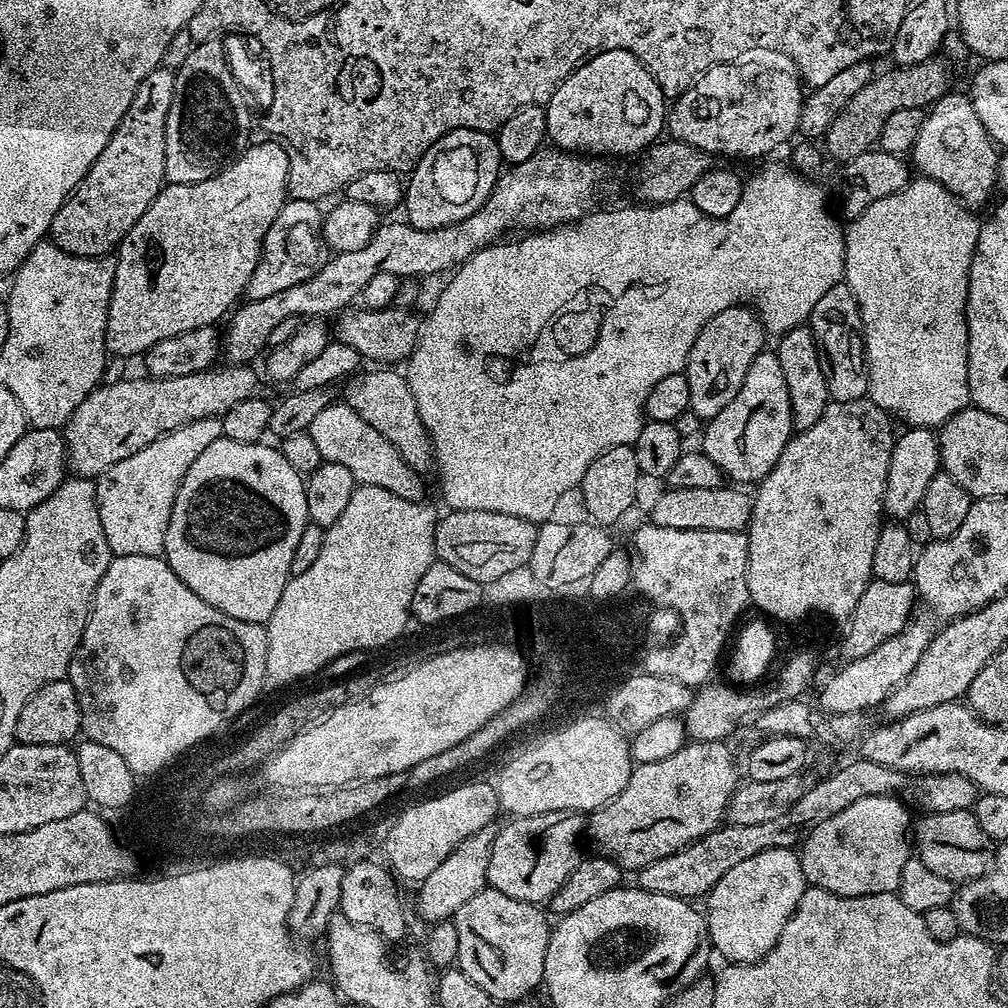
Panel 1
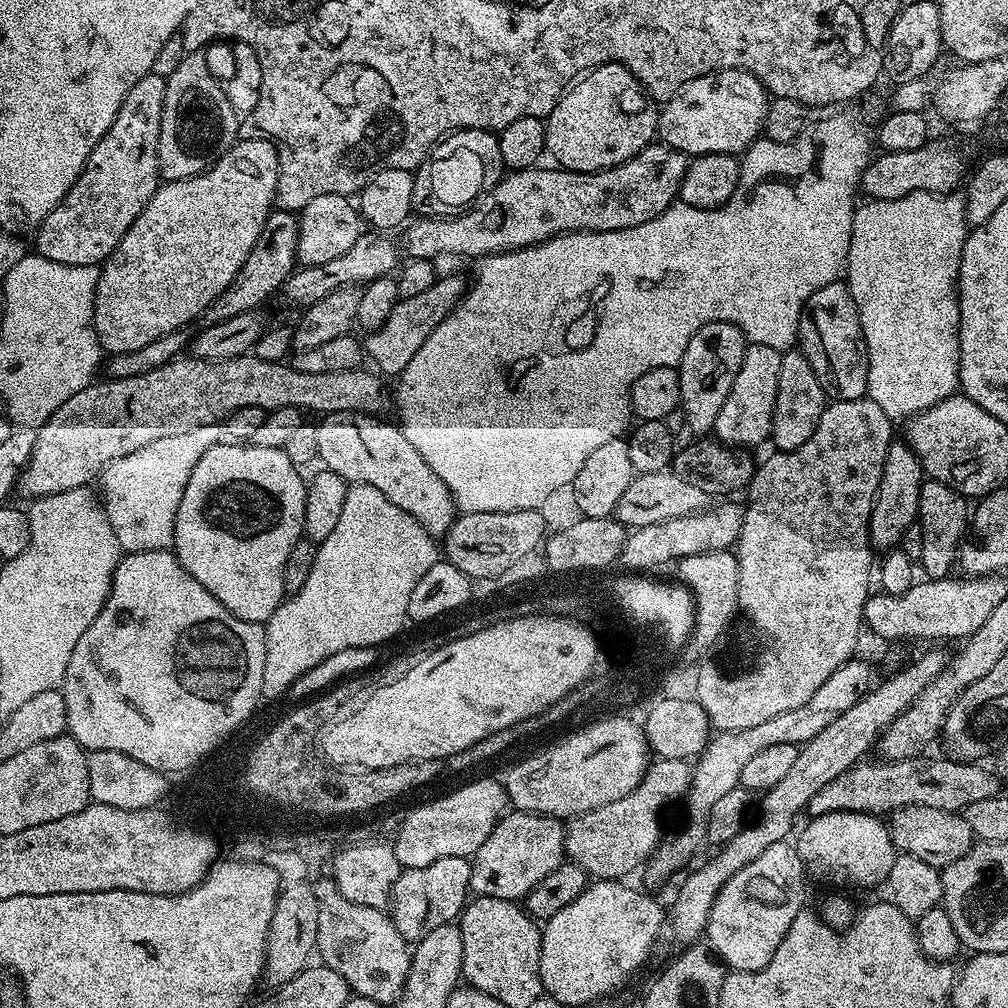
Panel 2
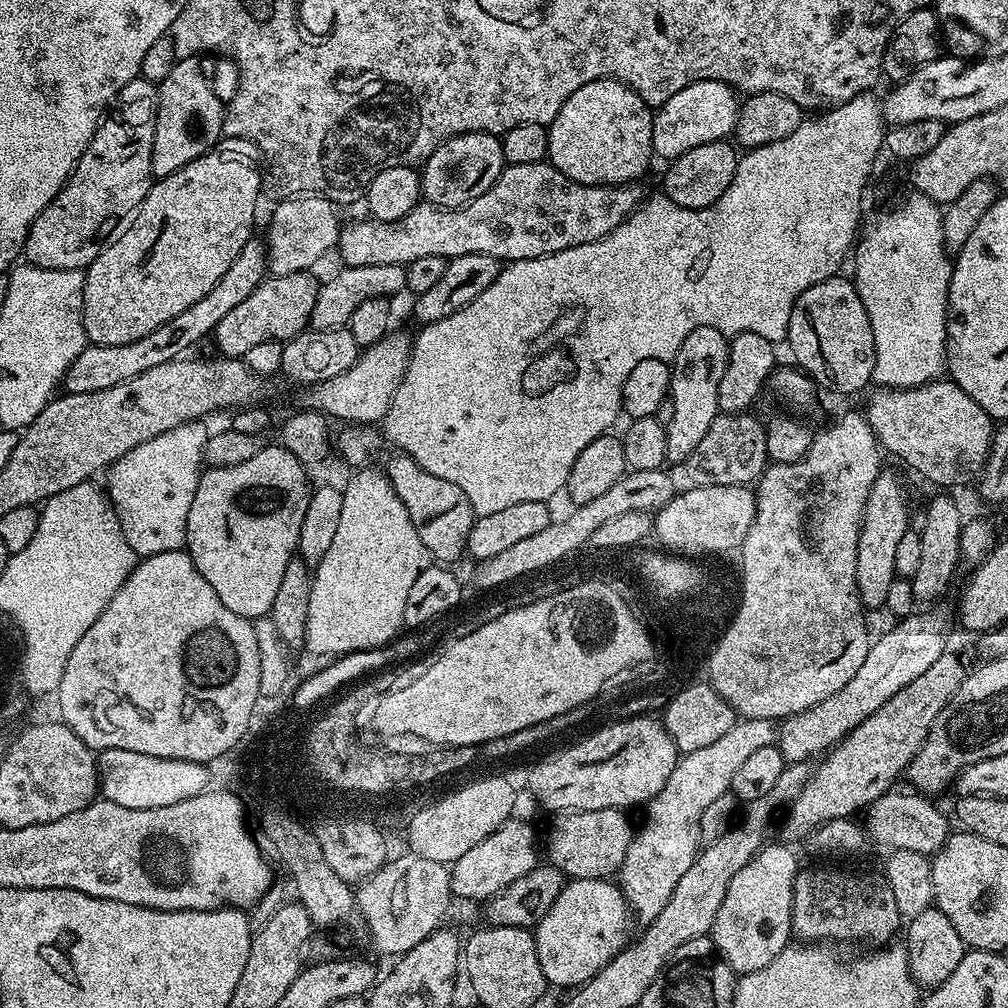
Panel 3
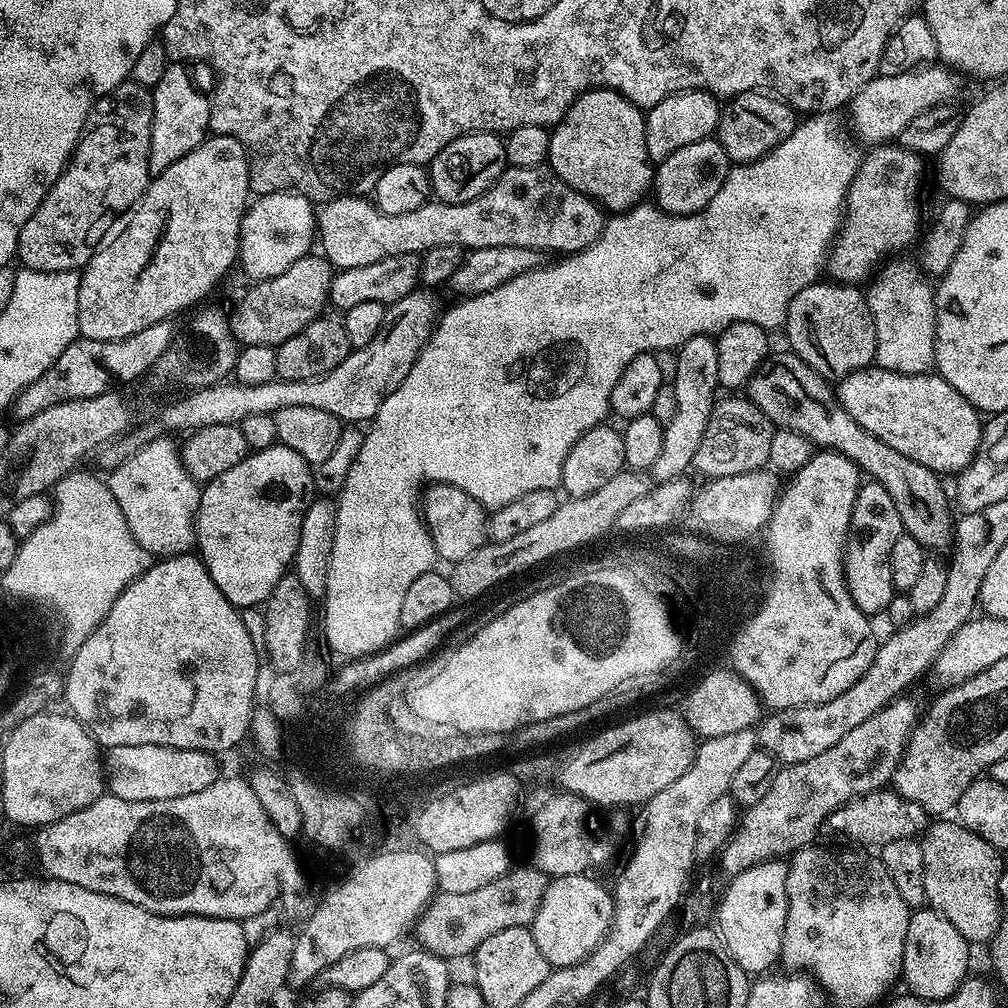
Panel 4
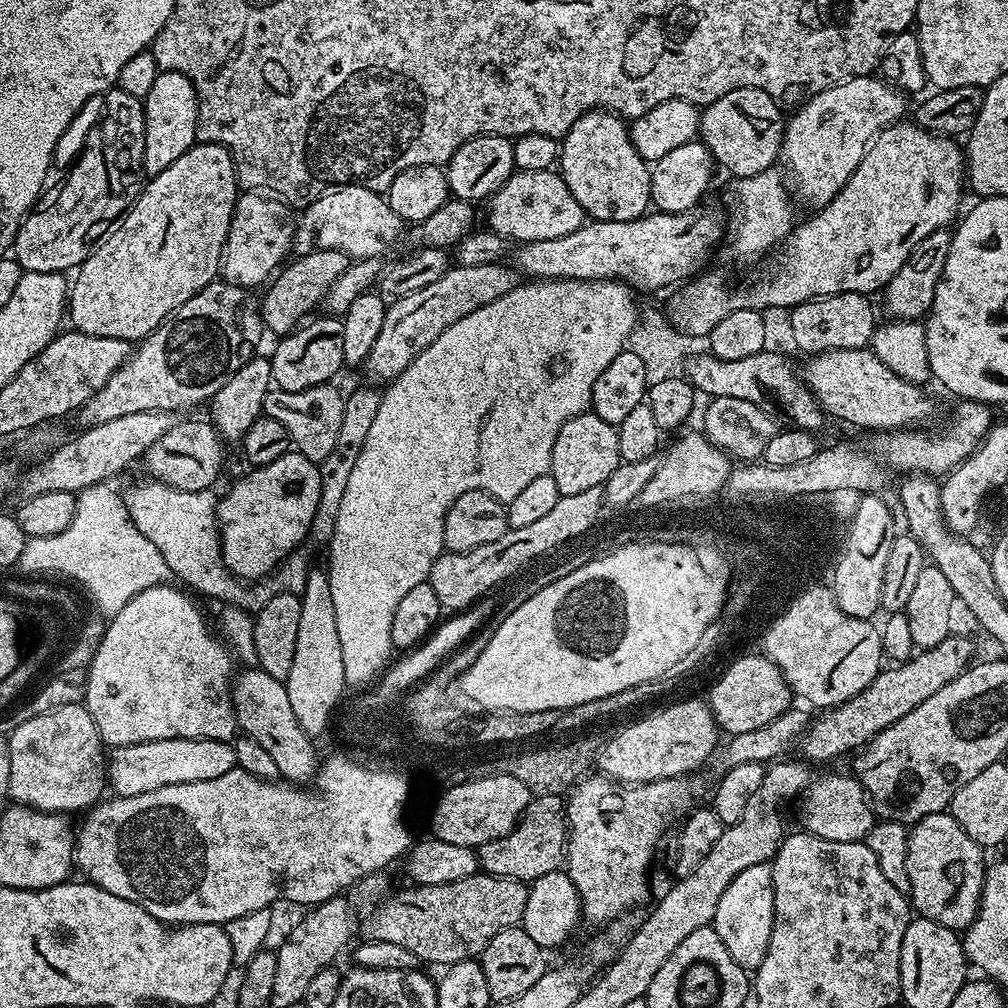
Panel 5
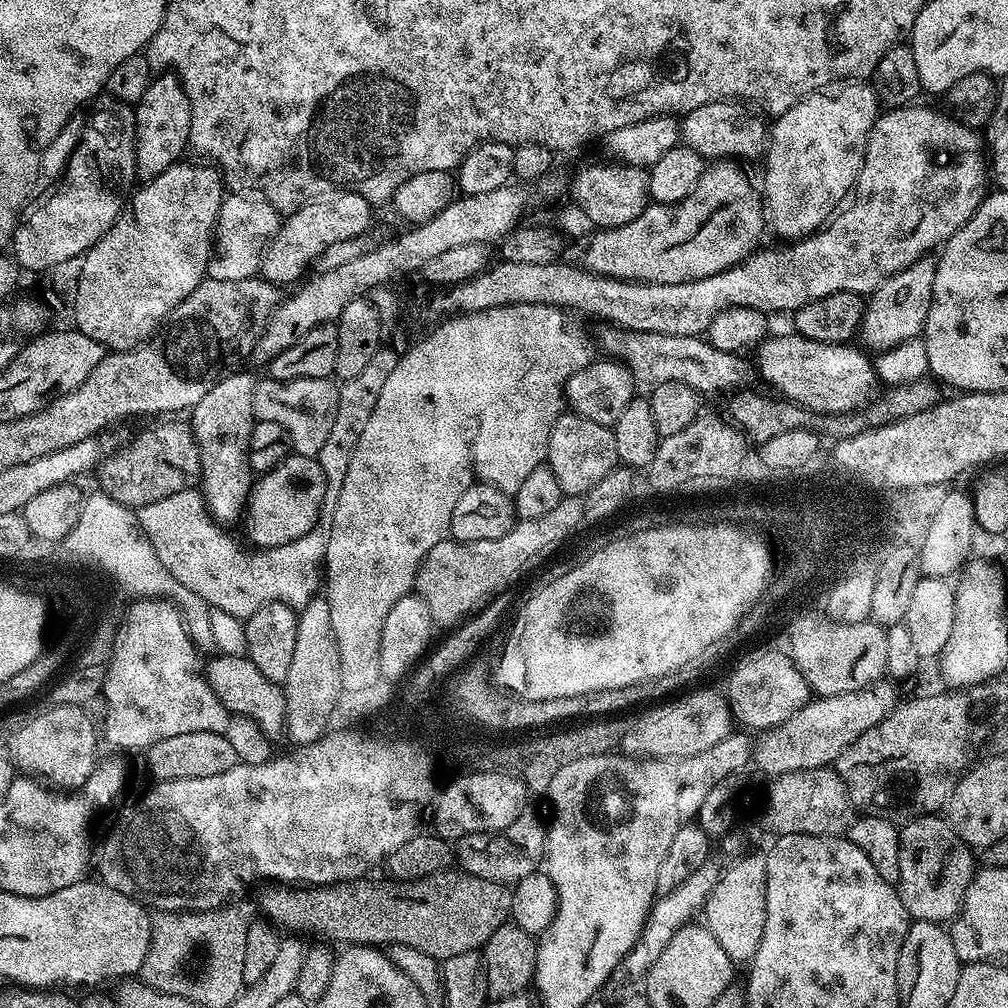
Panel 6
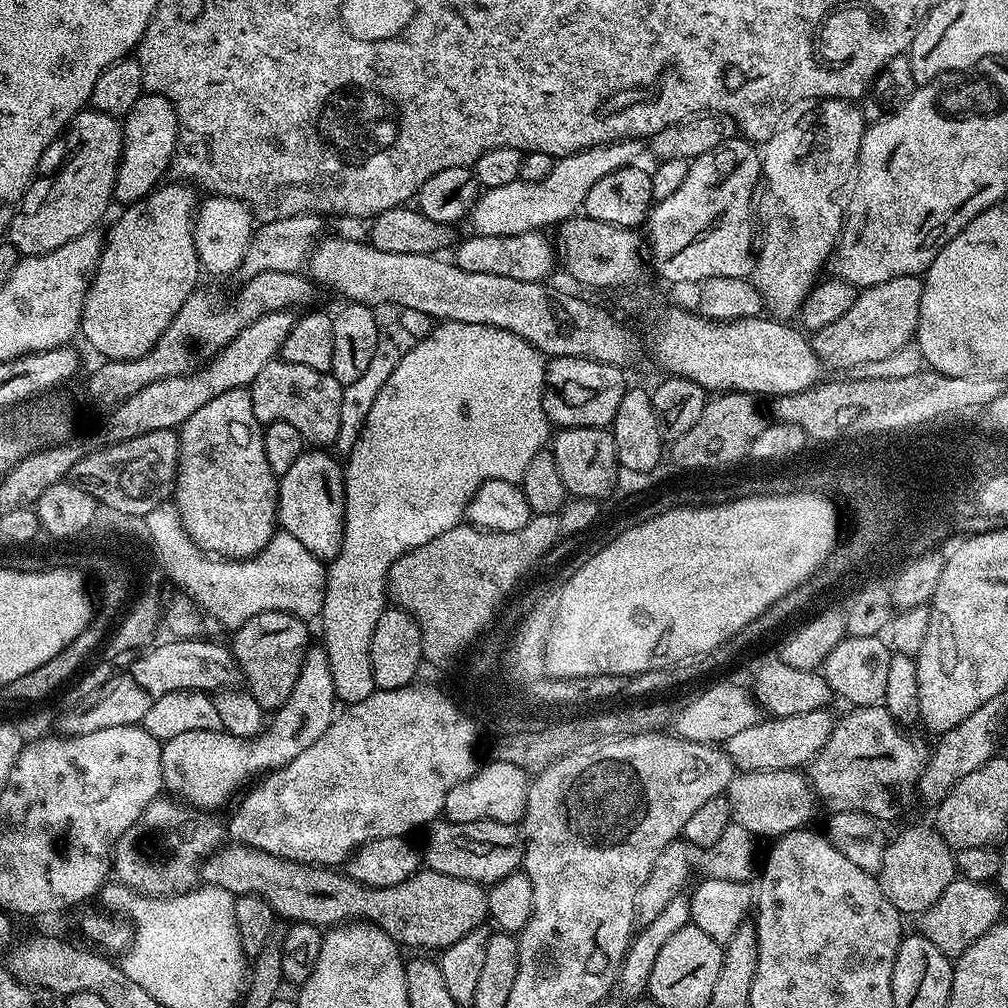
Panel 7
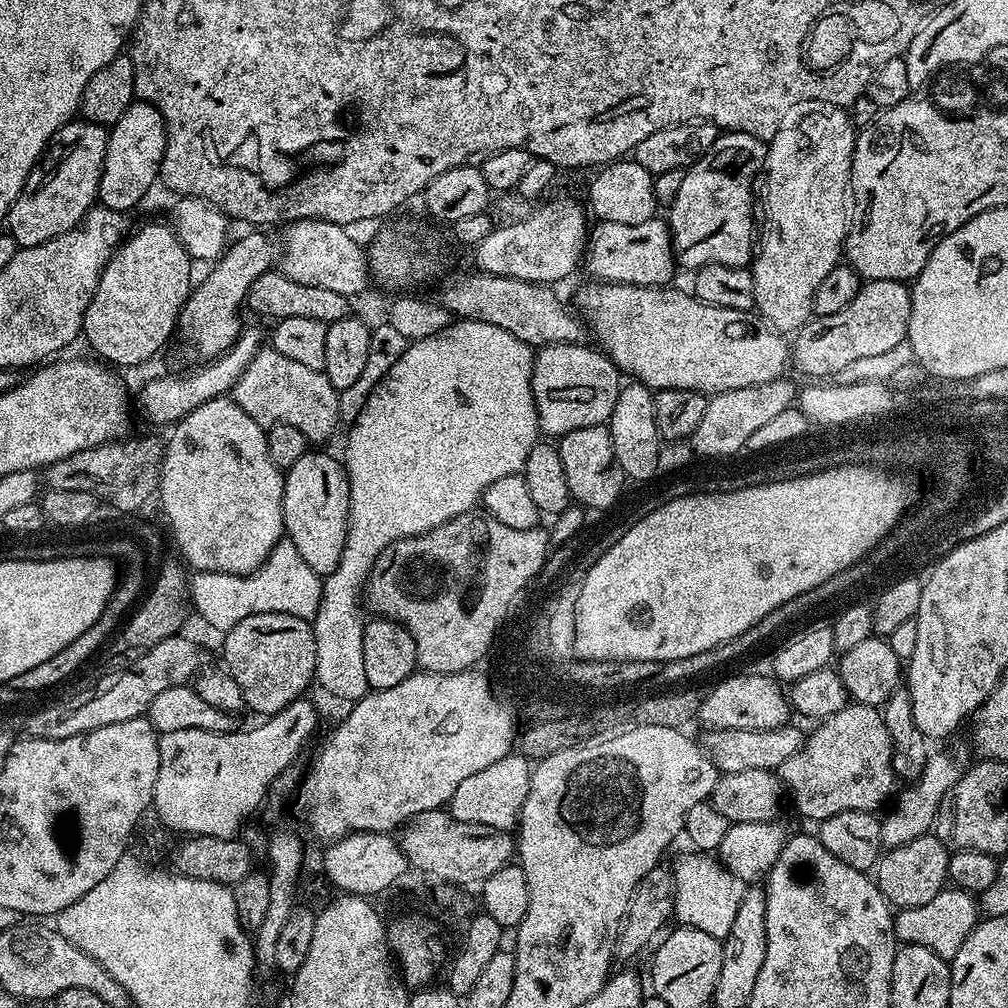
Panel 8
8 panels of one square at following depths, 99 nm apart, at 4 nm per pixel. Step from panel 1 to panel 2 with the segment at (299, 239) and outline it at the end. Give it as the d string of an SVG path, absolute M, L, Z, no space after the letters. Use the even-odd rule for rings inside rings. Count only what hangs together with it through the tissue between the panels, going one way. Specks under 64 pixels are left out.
M283 210L271 212L254 250L250 250L250 258L246 258L242 270L238 270L234 282L230 282L230 286L226 286L222 294L218 294L211 308L204 311L203 319L208 322L219 322L226 318L234 318L238 314L255 312L261 307L259 304L266 303L275 292L277 295L283 289L286 278L291 276L297 267L296 247L299 229L300 225L293 213Z

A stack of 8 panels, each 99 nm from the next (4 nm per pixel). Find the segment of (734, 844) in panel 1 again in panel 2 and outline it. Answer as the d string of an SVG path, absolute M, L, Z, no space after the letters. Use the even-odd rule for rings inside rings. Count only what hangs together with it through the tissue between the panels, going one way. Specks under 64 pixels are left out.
M951 758L944 760L885 760L880 764L861 762L846 769L834 782L826 782L814 798L810 798L806 809L809 817L830 814L831 812L871 812L891 814L897 808L906 806L934 806L934 810L963 813L966 806L982 802L1002 792L1002 781L980 762L965 762Z

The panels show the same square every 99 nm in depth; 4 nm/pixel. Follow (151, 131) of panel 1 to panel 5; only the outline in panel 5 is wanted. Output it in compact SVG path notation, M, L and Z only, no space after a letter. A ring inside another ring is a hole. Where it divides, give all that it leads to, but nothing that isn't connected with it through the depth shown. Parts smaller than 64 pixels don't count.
M115 86L108 89L103 97L104 117L93 126L84 140L84 153L68 172L57 192L45 191L20 224L14 245L14 259L25 272L62 272L79 268L80 263L96 249L96 245L112 231L114 225L139 198L140 190L146 183L144 175L144 102L126 94Z

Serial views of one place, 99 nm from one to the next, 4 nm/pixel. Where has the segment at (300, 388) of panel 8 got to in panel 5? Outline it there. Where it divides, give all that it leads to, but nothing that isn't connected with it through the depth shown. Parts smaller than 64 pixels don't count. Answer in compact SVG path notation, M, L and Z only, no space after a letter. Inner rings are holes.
M327 383L297 392L272 390L264 400L263 415L282 422L282 426L286 426L291 447L317 462L324 460L326 454L334 450L334 442L338 442L338 430L342 427L345 393L332 387L336 386Z

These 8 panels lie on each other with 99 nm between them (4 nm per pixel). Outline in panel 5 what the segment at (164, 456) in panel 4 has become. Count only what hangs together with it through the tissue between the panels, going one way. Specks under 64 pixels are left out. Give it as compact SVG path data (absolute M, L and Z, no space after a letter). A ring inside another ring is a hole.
M144 478L141 484L134 485L129 492L125 491L123 498L134 526L138 526L138 530L142 530L142 534L146 534L154 546L158 546L158 554L166 558L166 566L170 566L173 577L181 585L187 586L193 593L201 592L209 596L212 602L239 604L241 608L255 609L268 601L270 589L264 582L245 586L225 566L224 555L220 552L220 529L214 507L218 496L214 493L212 490L178 490L160 480Z

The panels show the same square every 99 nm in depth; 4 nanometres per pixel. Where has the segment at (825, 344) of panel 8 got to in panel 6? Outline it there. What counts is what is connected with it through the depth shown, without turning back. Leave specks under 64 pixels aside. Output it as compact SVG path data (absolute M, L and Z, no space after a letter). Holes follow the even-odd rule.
M927 255L878 285L864 305L864 317L858 333L858 340L861 340L859 343L865 349L873 348L873 353L879 354L917 339L923 333L924 323L930 314L935 273L935 259Z

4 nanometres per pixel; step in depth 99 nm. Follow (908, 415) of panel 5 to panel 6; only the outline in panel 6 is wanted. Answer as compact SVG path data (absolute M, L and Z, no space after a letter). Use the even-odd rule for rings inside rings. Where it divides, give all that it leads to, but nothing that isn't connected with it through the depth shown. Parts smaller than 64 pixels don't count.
M772 334L759 345L756 364L760 367L761 378L770 387L777 388L772 390L807 411L821 414L850 414L867 400L872 384L877 383L876 369L859 347L852 348L851 343L814 342L799 334L791 335Z

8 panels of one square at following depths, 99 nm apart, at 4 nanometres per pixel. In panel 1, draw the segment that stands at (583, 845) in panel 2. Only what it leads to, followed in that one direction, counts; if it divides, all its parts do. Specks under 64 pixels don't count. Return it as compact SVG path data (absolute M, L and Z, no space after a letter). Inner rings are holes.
M692 740L670 758L661 761L637 763L633 767L626 786L609 804L604 804L591 813L586 820L586 832L592 835L599 855L608 856L621 869L639 870L666 858L686 846L690 846L701 836L710 834L721 827L728 811L728 803L735 794L742 776L736 773L736 760L729 745L723 740Z

